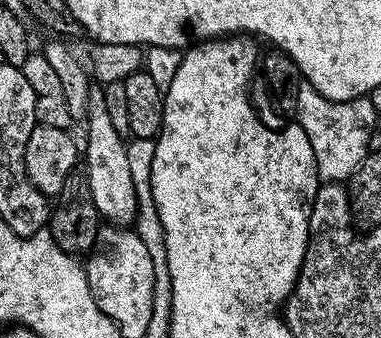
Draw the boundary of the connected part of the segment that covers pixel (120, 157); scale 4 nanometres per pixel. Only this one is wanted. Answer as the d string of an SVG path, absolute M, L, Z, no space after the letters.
M96 89L90 94L91 109L86 119L88 127L84 130L84 142L82 140L82 173L88 177L90 196L94 196L101 219L109 226L128 228L136 221L136 193L126 157L126 142L110 124L104 107L103 89Z

